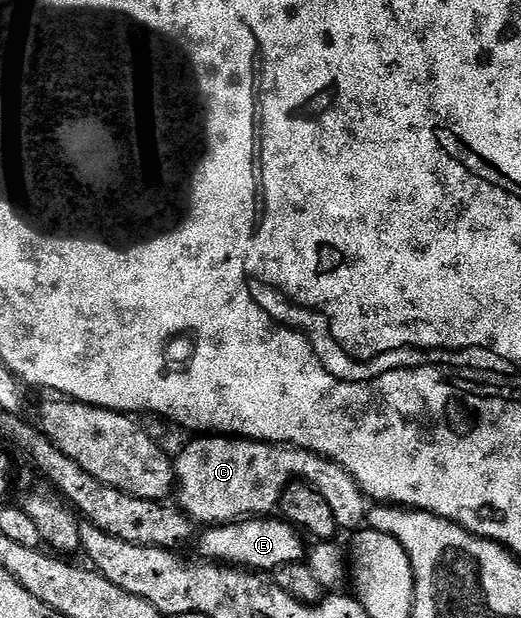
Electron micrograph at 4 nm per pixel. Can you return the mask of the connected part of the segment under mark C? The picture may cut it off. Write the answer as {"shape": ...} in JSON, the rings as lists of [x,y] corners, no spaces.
{"shape":[[[198,436],[176,454],[174,476],[177,505],[195,523],[224,526],[255,516],[270,516],[279,509],[282,493],[292,480],[305,482],[328,500],[343,531],[357,531],[368,518],[368,499],[356,480],[342,466],[297,446],[253,442],[250,438]]]}

